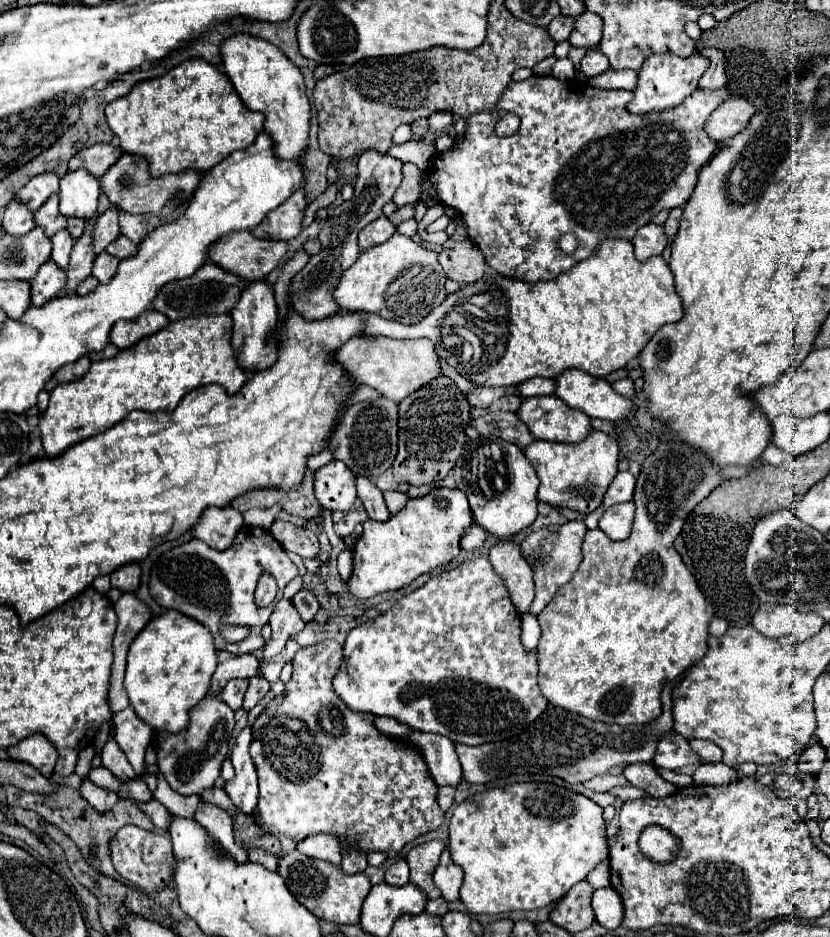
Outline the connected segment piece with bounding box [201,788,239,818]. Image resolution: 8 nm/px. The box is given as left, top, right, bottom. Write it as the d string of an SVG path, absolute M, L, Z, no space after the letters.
M211 788L211 790L205 790L205 792L203 792L203 796L201 796L201 800L203 800L203 802L217 804L217 806L219 806L219 808L223 808L231 818L235 818L235 814L239 812L239 810L235 808L235 804L231 802L229 794L227 794L223 788Z

